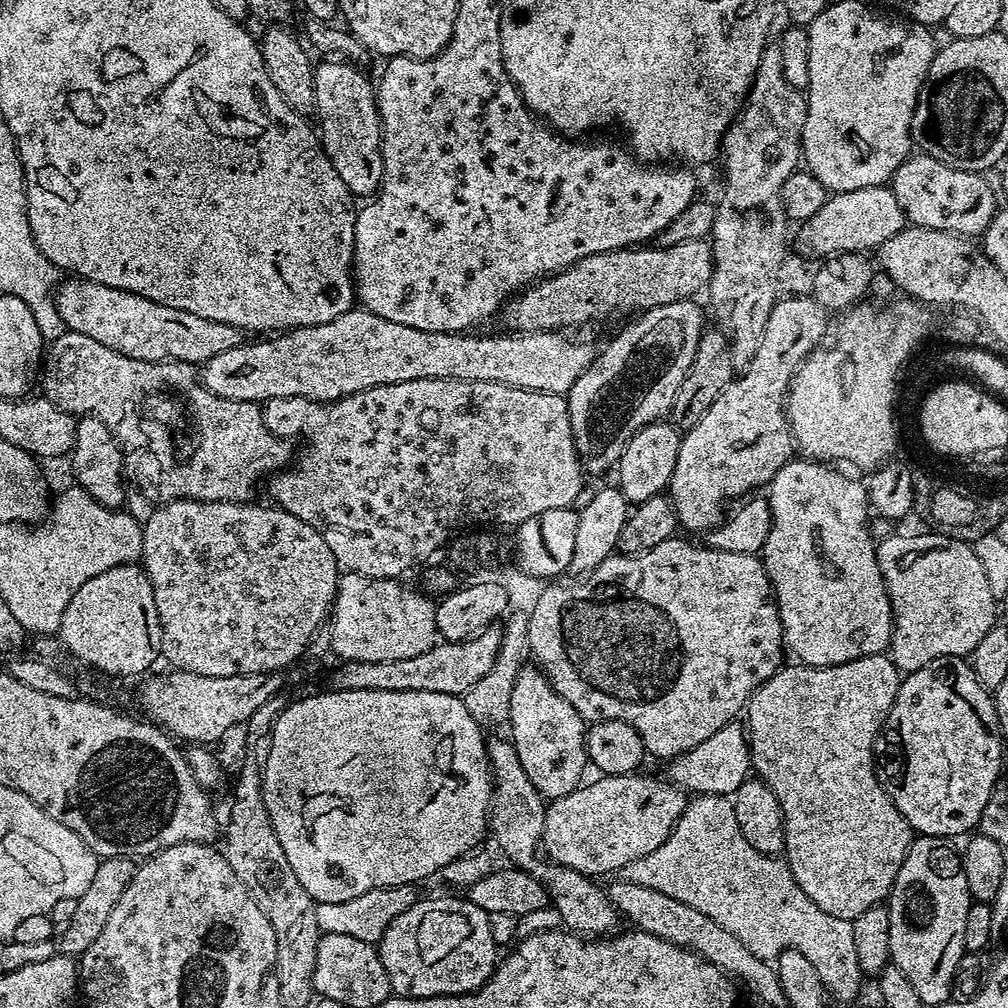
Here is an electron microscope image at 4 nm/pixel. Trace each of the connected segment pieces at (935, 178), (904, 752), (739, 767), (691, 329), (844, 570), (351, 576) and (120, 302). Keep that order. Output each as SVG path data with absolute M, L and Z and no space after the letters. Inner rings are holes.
M913 154L892 176L890 187L909 225L976 238L988 229L998 211L997 189L992 189L984 179L979 172L958 170L954 166L946 166L946 162L938 162L938 158Z
M954 656L938 658L907 673L900 681L896 701L884 723L882 747L878 752L880 784L913 833L945 838L967 837L979 825L998 787L1000 767L1004 764L1004 744L1006 740L1000 734L993 693L978 682L971 663Z
M739 719L732 720L722 726L718 734L710 734L706 742L694 746L694 750L671 757L669 764L672 765L666 773L667 779L685 793L731 797L753 771L752 749L745 725Z
M689 298L647 309L643 315L636 318L641 320L636 320L629 328L622 329L605 346L604 353L601 356L599 353L593 359L592 365L581 374L578 382L574 382L574 386L566 394L576 456L580 460L581 469L589 477L600 476L611 468L613 471L619 465L630 440L646 426L663 421L671 413L678 386L682 386L696 358L700 337L706 331L704 316L696 302L695 299Z
M793 458L782 465L778 474L766 485L766 499L772 508L772 529L765 540L762 549L764 569L768 572L768 581L772 584L772 591L776 594L776 605L780 611L780 621L784 627L784 639L787 647L797 656L799 663L814 668L833 668L835 664L845 664L863 656L879 656L889 651L892 643L892 603L884 585L884 579L878 566L876 557L877 541L872 540L872 532L868 529L868 516L870 517L870 503L868 489L863 483L851 480L840 472L835 472L835 467L824 462L817 462L807 458Z
M345 571L338 580L338 591L334 611L330 616L332 630L332 652L340 655L341 661L357 660L358 662L386 662L414 658L438 643L436 630L436 604L426 597L411 592L400 585L399 579L371 580L369 576L359 576L356 572Z
M68 278L68 281L63 284L64 281L55 289L54 303L65 329L86 334L102 342L102 346L110 346L110 350L118 350L118 354L126 354L130 358L150 362L185 360L187 364L200 366L205 360L214 358L214 354L222 354L222 350L234 350L234 346L242 342L241 329L230 326L226 322L198 318L198 314L190 314L186 310L174 310L174 306L162 306L158 302L150 302L150 298L142 298L138 294L130 294L126 290L102 286L89 280Z

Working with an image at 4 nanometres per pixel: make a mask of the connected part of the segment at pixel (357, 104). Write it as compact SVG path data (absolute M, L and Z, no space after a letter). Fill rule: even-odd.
M320 62L315 65L316 73L316 106L314 116L320 119L318 135L324 153L330 158L338 178L347 186L353 197L371 198L380 190L384 177L384 163L380 149L380 112L376 108L376 88L359 72L353 63Z

